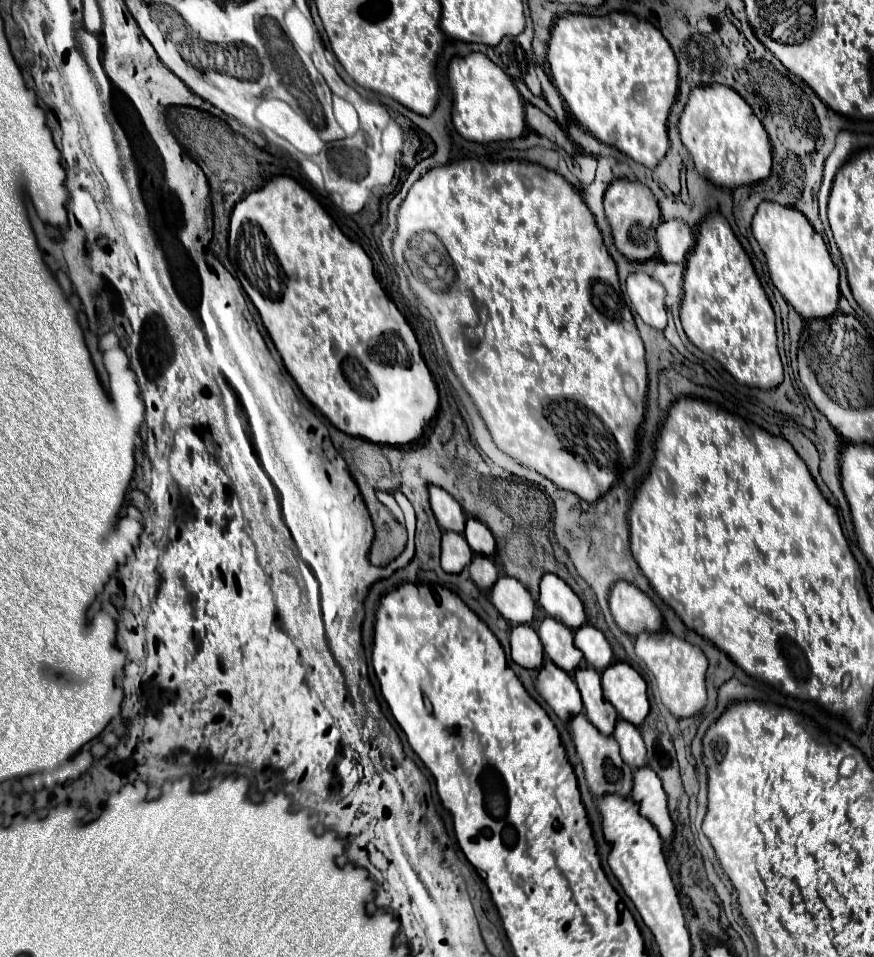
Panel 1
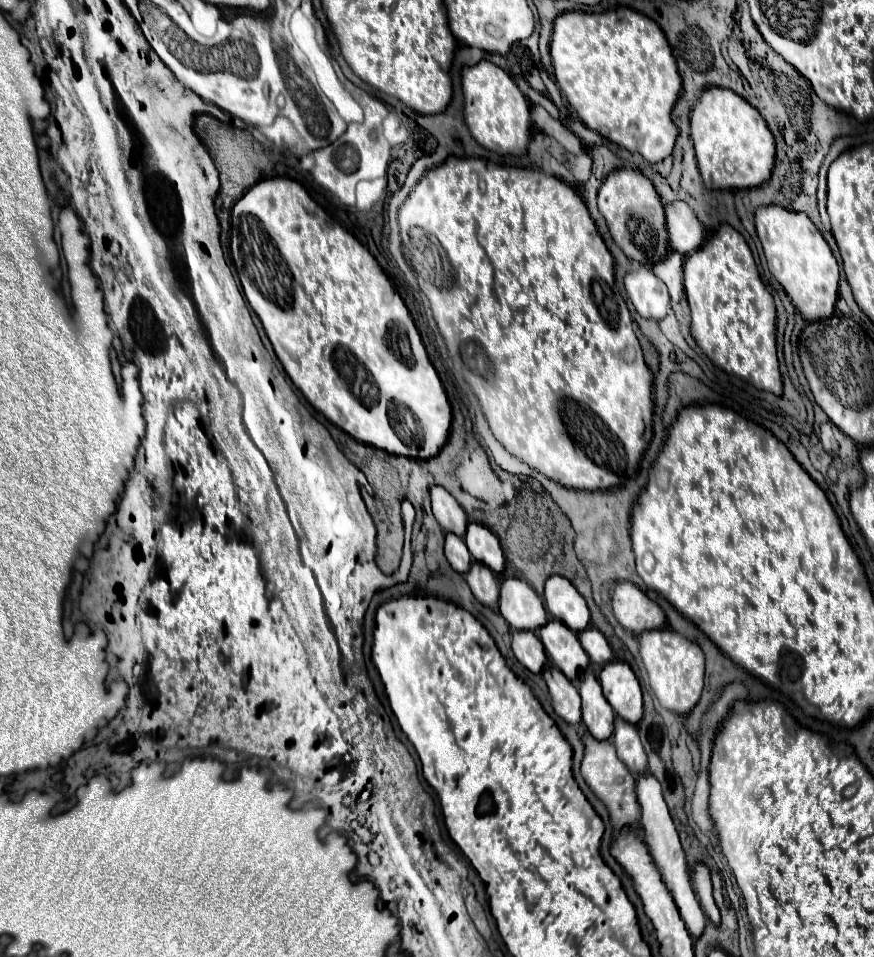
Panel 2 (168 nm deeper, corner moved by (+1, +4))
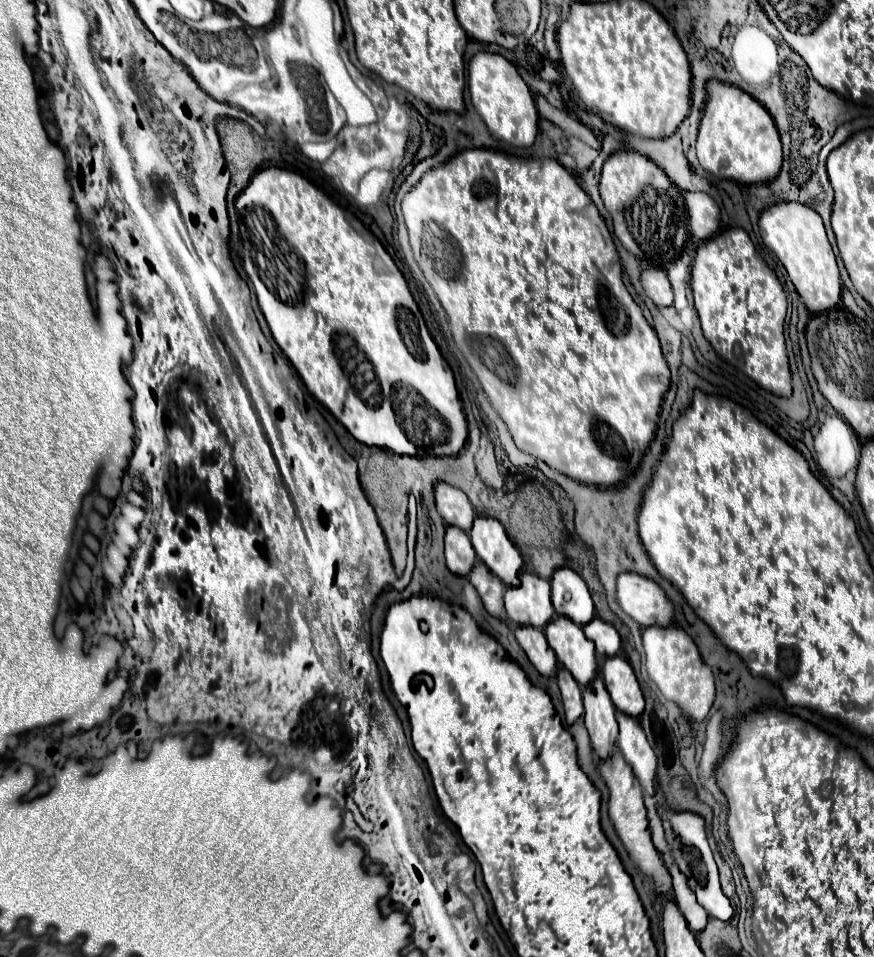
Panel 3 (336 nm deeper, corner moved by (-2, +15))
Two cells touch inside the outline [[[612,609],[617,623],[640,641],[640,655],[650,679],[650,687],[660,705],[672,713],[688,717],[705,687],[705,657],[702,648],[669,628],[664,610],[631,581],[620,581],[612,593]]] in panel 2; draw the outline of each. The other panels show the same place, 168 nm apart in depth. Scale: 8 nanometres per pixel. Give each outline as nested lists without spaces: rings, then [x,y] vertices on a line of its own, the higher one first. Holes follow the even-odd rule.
[[[620,581],[612,593],[612,609],[617,623],[637,636],[643,631],[668,625],[664,610],[631,581]]]
[[[668,626],[639,633],[640,655],[650,679],[650,687],[660,705],[672,713],[688,717],[705,687],[705,657],[702,648]]]

